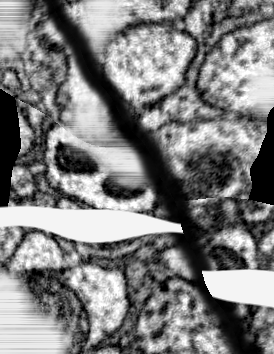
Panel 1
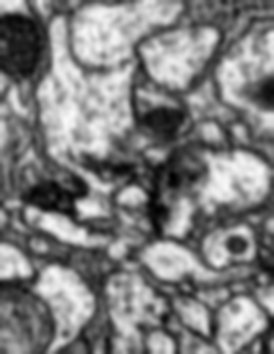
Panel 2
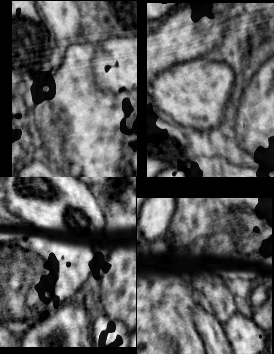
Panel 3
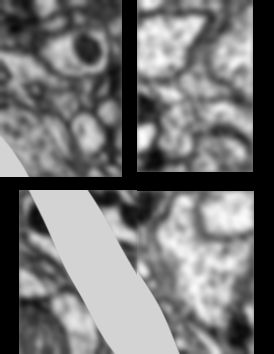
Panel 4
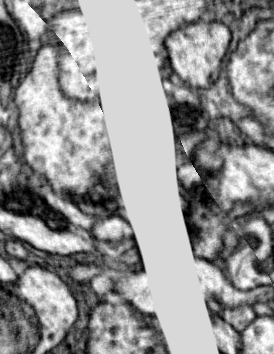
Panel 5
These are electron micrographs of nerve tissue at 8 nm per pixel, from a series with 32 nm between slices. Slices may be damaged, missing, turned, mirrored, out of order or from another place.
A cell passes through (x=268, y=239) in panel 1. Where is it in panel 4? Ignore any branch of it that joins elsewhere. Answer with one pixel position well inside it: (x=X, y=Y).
(x=115, y=27)

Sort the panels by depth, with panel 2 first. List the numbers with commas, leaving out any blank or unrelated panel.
2, 5, 4, 3, 1

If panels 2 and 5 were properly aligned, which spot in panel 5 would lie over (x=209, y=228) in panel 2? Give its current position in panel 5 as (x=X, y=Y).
(x=238, y=248)

